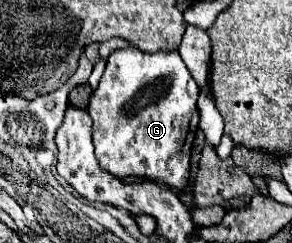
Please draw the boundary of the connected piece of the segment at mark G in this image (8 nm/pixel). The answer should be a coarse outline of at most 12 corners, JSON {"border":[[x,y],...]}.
{"border":[[115,50],[87,108],[101,168],[183,190],[199,86]]}

